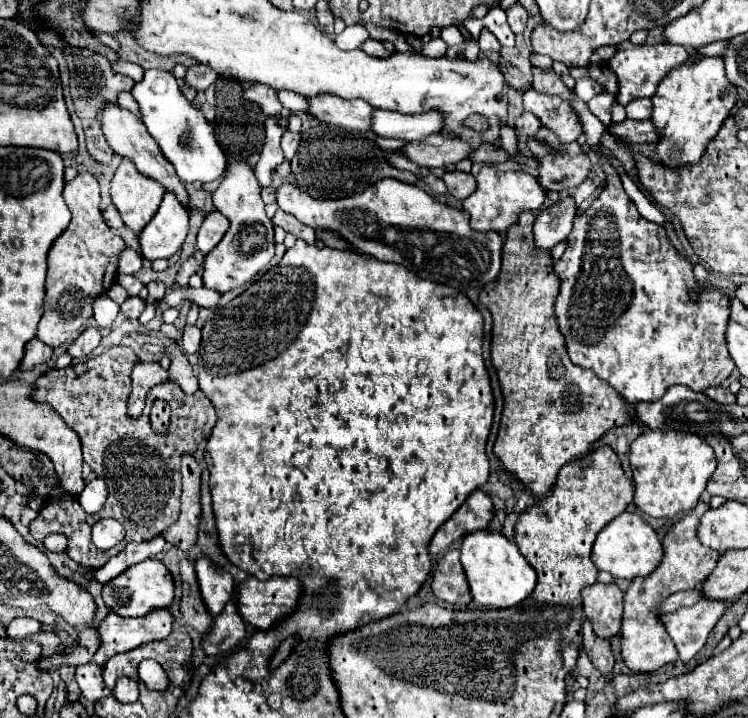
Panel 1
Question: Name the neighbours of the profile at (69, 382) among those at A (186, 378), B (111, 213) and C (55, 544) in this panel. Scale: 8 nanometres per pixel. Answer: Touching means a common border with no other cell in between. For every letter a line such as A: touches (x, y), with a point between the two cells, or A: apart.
A: touches (182, 387)
B: apart
C: touches (60, 534)

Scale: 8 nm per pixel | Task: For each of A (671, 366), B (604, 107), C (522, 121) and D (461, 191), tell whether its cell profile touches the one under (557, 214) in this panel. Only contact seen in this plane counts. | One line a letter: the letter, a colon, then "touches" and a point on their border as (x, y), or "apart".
A: touches (572, 226)
B: apart
C: apart
D: apart

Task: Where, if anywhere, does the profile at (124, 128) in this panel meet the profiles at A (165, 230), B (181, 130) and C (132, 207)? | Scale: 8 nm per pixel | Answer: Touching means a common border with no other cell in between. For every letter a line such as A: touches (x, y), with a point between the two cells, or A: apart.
A: touches (178, 197)
B: touches (160, 151)
C: touches (144, 173)

